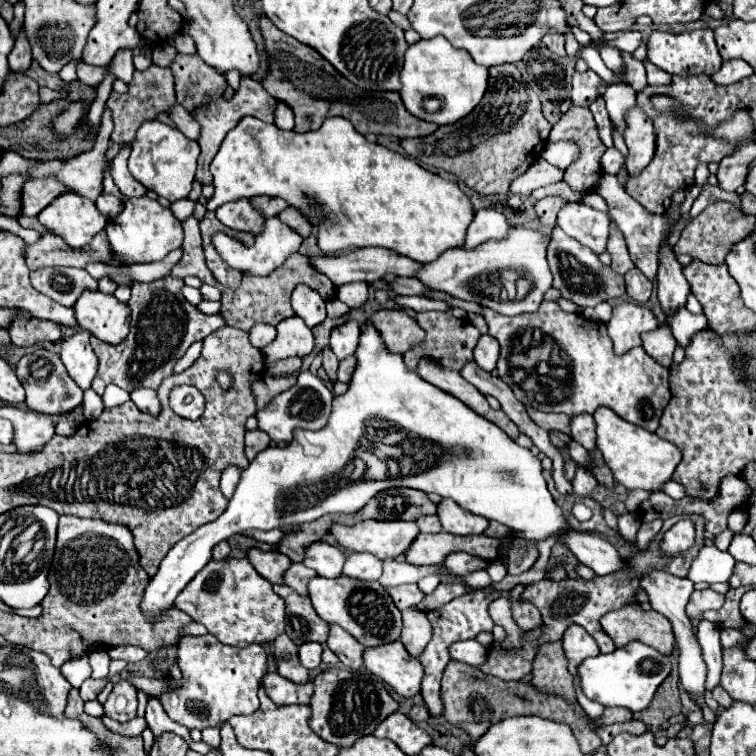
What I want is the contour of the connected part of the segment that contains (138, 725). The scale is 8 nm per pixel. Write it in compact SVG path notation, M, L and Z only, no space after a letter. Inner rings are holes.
M102 716L102 722L104 722L104 726L108 730L112 730L116 734L124 734L124 736L138 736L146 728L146 720L144 718L134 718L130 722L120 724L120 722L116 722L116 720L108 718L108 716Z

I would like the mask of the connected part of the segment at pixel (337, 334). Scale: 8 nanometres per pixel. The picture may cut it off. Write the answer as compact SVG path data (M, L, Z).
M348 320L332 330L330 348L334 350L338 360L344 360L346 356L352 356L356 352L358 336L360 336L360 324L356 320Z

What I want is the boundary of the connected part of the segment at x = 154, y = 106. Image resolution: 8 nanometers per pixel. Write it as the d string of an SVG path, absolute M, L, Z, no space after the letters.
M152 64L148 70L136 70L132 76L132 82L128 84L128 92L118 94L118 92L110 92L110 98L106 102L106 106L112 110L112 118L114 118L114 132L112 132L112 142L132 142L136 130L140 128L142 122L156 118L156 114L160 112L168 112L170 106L176 104L176 96L174 96L174 76L172 70L168 68L160 68L156 64Z

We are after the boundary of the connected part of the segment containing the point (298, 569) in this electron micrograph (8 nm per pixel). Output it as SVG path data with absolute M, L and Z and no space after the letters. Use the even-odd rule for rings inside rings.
M292 562L288 572L284 572L284 584L288 584L290 588L294 588L298 594L308 594L308 580L314 578L316 572L312 572L312 568L304 566L302 562L296 564Z

